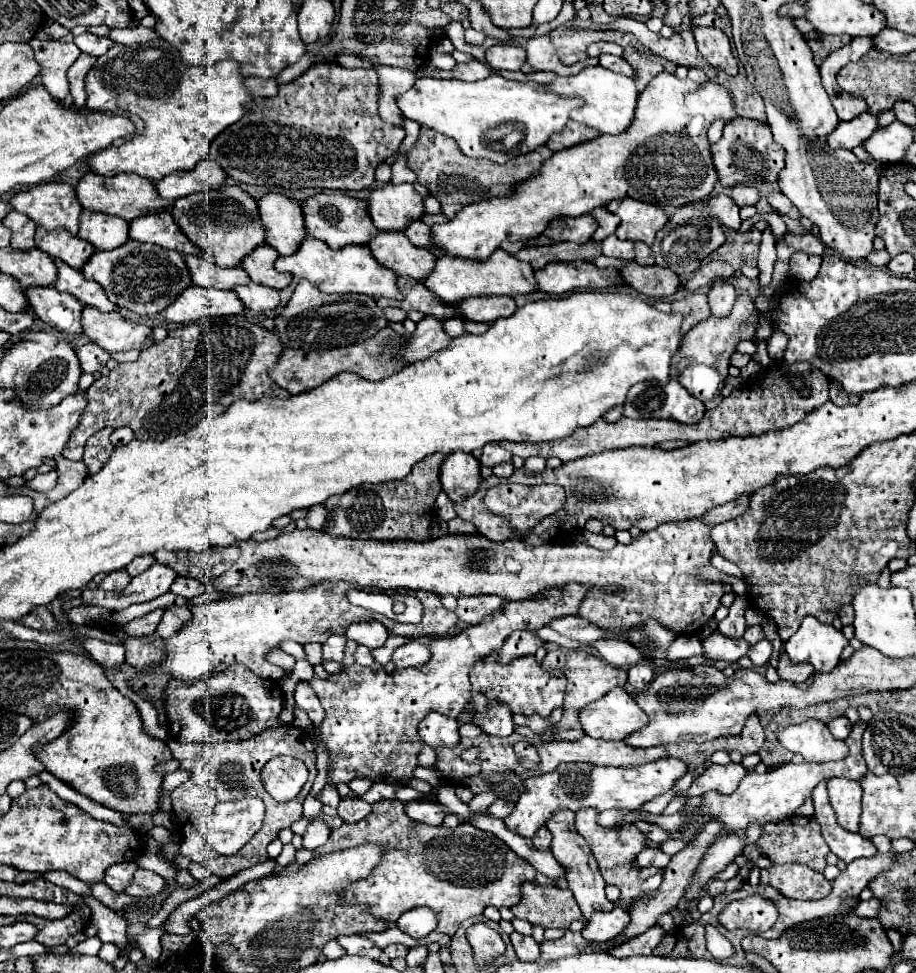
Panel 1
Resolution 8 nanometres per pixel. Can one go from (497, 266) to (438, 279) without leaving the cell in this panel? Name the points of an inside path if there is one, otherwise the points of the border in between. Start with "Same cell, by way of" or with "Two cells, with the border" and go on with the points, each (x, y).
Same cell, by way of (467, 281)

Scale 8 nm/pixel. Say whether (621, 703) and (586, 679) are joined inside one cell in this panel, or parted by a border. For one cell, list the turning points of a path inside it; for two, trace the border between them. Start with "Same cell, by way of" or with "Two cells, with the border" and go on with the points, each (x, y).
Two cells, with the border (585, 734), (578, 721), (578, 713), (586, 705), (604, 697), (608, 691), (616, 687), (626, 688)

